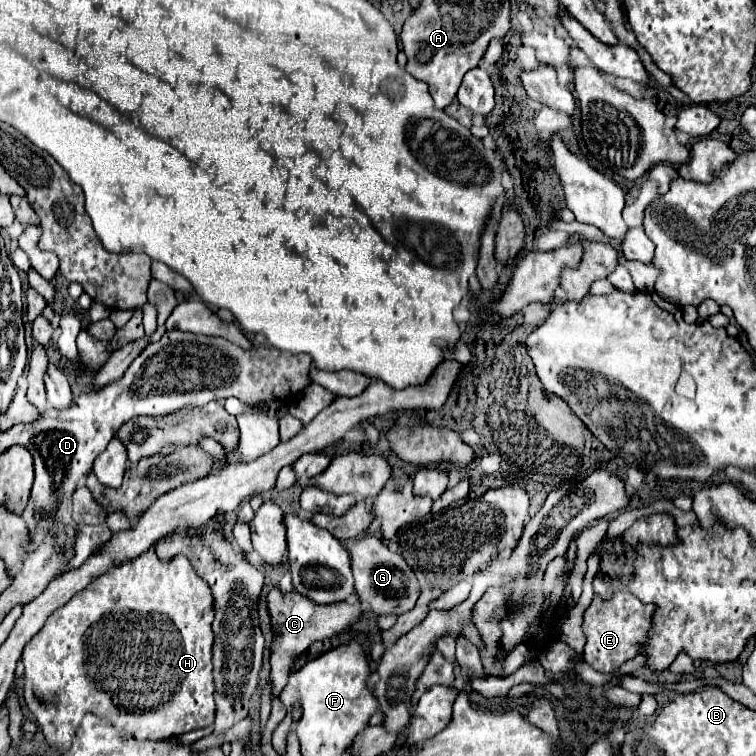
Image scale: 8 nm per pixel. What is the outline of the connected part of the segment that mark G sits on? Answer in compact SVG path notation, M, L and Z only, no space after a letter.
M368 534L346 542L352 574L354 574L354 588L356 596L364 606L370 606L376 614L404 614L412 610L420 596L420 584L412 572L412 568L404 562L404 558L396 552L390 552L382 540Z

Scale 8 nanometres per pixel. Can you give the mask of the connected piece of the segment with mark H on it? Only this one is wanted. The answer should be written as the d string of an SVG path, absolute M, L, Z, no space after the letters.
M152 548L144 552L140 558L132 558L124 562L122 566L106 572L104 576L98 576L92 580L82 592L72 596L66 606L58 608L52 612L42 626L42 630L24 646L22 652L22 664L24 664L24 700L28 710L36 716L46 742L56 748L60 754L68 752L72 746L74 732L84 718L84 714L92 712L100 718L108 718L112 724L128 732L128 736L136 740L158 740L158 738L170 738L170 736L180 736L204 726L210 726L216 716L216 702L214 702L214 676L212 676L212 644L214 644L214 632L212 632L212 622L214 622L214 598L212 590L200 576L196 576L192 564L184 556L174 556L170 562L162 562Z

